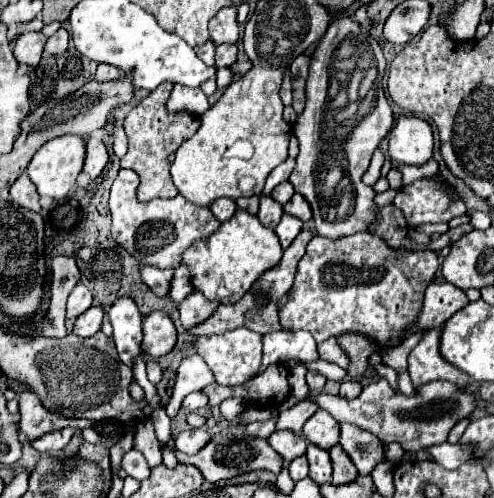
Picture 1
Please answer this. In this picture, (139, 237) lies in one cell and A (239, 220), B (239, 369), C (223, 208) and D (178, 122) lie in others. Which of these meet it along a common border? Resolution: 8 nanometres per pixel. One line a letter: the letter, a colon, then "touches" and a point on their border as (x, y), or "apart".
A: touches (199, 240)
B: apart
C: touches (215, 215)
D: touches (139, 183)

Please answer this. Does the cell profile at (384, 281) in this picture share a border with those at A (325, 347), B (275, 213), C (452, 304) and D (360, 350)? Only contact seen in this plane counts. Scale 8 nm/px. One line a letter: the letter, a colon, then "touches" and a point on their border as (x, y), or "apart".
A: touches (326, 339)
B: apart
C: touches (421, 303)
D: touches (360, 335)

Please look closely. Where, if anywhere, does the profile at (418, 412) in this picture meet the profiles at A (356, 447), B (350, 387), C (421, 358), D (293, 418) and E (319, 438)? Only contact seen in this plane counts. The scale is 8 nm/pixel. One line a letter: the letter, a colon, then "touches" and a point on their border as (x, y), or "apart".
A: touches (365, 430)
B: touches (351, 398)
C: touches (446, 381)
D: touches (314, 402)
E: touches (330, 415)

